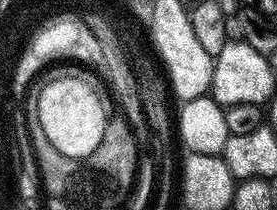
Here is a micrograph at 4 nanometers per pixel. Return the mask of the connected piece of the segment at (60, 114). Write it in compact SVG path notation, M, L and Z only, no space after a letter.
M55 78L47 82L39 90L34 99L37 104L37 116L41 120L41 128L45 136L49 136L49 144L70 158L84 158L101 144L101 136L105 136L105 128L109 121L109 113L103 107L99 94L83 78Z

